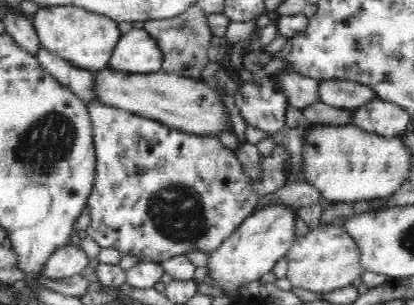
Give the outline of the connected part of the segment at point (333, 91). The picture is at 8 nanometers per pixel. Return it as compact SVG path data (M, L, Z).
M319 81L317 94L321 102L331 107L353 109L369 103L376 95L367 85L355 81Z

